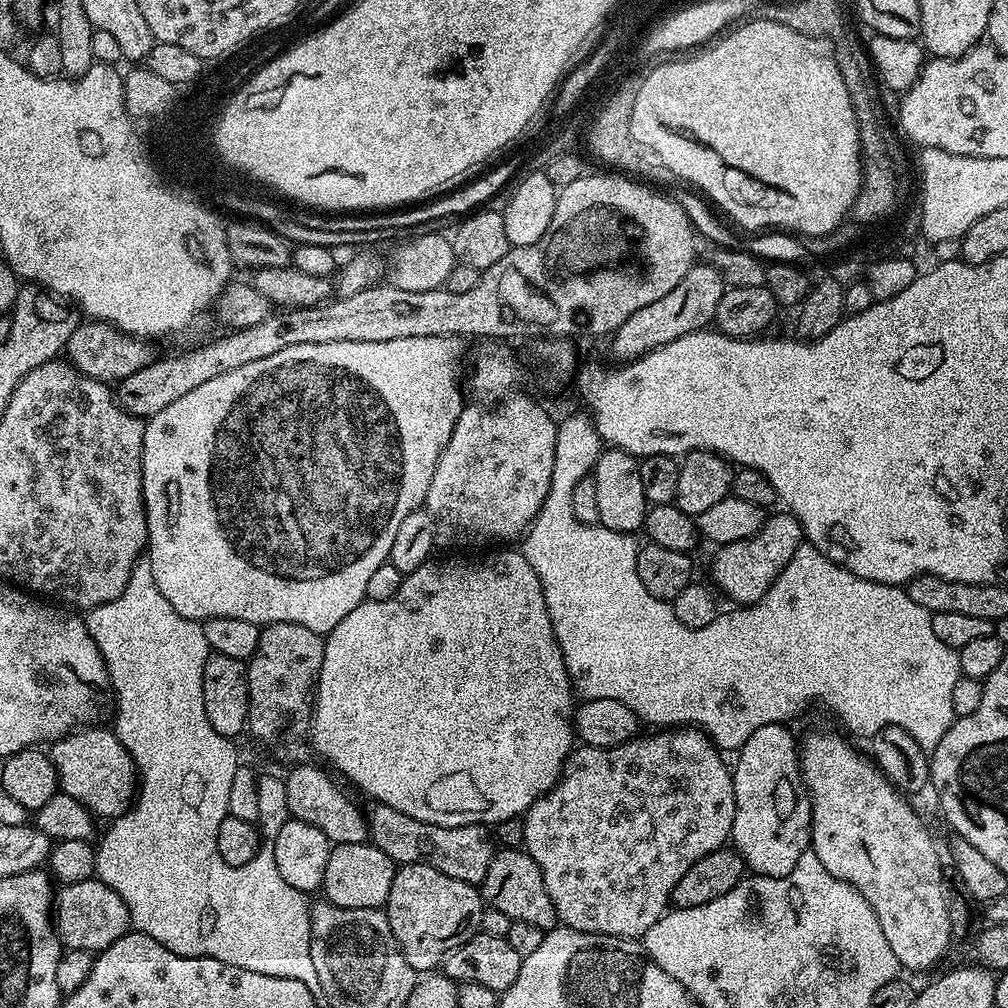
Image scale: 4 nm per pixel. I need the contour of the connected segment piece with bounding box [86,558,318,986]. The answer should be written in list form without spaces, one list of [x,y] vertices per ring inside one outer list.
[[[147,558],[137,560],[134,570],[130,574],[130,578],[126,582],[126,590],[122,590],[122,594],[118,594],[118,598],[114,598],[110,602],[100,604],[97,608],[91,609],[87,613],[86,623],[90,634],[94,638],[94,642],[98,646],[98,650],[102,654],[102,658],[108,667],[108,683],[111,691],[114,693],[114,731],[117,738],[122,742],[122,746],[128,753],[132,755],[132,760],[136,764],[136,771],[138,773],[138,795],[135,797],[134,803],[127,812],[121,816],[115,817],[111,821],[112,824],[104,832],[104,837],[101,838],[100,844],[95,845],[96,850],[96,875],[95,879],[102,881],[106,886],[110,886],[110,890],[114,890],[118,894],[118,898],[122,898],[122,902],[126,902],[128,911],[130,913],[130,924],[137,932],[144,932],[150,938],[154,938],[154,942],[162,942],[162,946],[166,946],[166,950],[174,950],[174,954],[182,954],[183,956],[205,956],[206,958],[218,958],[218,962],[226,962],[230,966],[242,966],[242,970],[254,970],[254,974],[270,974],[274,978],[294,978],[294,982],[302,982],[309,986],[318,985],[318,974],[314,970],[314,961],[310,959],[310,914],[312,909],[310,907],[310,900],[307,895],[302,894],[293,888],[284,887],[282,882],[282,874],[272,876],[272,863],[274,860],[256,860],[256,868],[247,868],[247,866],[230,866],[226,862],[222,862],[222,854],[218,854],[218,826],[222,826],[222,822],[229,816],[228,803],[230,802],[230,784],[234,779],[235,770],[238,767],[238,760],[236,760],[236,748],[229,737],[218,734],[218,730],[214,730],[214,726],[210,726],[210,718],[206,718],[206,706],[202,698],[202,674],[204,667],[210,655],[210,649],[206,642],[206,634],[204,633],[203,623],[186,618],[182,614],[178,614],[178,610],[174,610],[174,606],[170,606],[170,602],[166,602],[166,598],[162,598],[162,590],[158,590],[158,586],[154,582],[154,570],[150,570],[150,562]]]

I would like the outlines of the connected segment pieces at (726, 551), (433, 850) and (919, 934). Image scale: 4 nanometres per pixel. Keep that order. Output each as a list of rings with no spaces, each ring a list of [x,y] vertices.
[[[780,510],[777,516],[769,515],[765,519],[762,530],[758,530],[758,534],[715,549],[716,557],[712,560],[713,581],[711,580],[711,583],[721,593],[724,591],[730,599],[736,600],[732,602],[737,605],[756,604],[768,593],[772,583],[780,577],[782,570],[790,562],[794,550],[798,550],[798,546],[804,539],[804,532],[791,512]]]
[[[373,803],[372,809],[367,809],[366,819],[368,822],[368,840],[375,848],[382,850],[391,858],[392,863],[397,866],[406,864],[419,864],[421,862],[442,870],[442,874],[450,874],[450,878],[458,878],[467,884],[480,885],[486,878],[486,870],[490,870],[490,862],[498,851],[498,845],[493,833],[483,824],[471,824],[470,826],[438,826],[418,822],[410,818],[410,814],[402,814],[385,804]]]
[[[812,732],[802,740],[799,749],[800,774],[812,800],[811,852],[818,854],[818,862],[834,878],[854,886],[866,898],[868,908],[878,918],[878,926],[882,926],[887,951],[901,969],[924,972],[934,967],[947,954],[948,943],[953,943],[954,937],[950,910],[946,910],[946,871],[919,814],[872,760],[854,745],[847,744],[838,733]]]

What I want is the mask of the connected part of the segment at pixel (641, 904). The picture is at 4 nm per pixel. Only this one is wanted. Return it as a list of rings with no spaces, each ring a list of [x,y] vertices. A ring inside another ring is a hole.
[[[680,726],[675,730],[653,732],[656,732],[653,736],[641,735],[617,748],[577,747],[564,763],[564,772],[560,776],[560,781],[546,795],[538,798],[538,802],[534,802],[534,806],[530,806],[522,817],[524,822],[523,851],[530,853],[534,862],[538,862],[542,870],[542,878],[546,882],[546,890],[550,890],[550,898],[554,902],[557,921],[563,927],[603,936],[642,938],[650,930],[650,926],[654,926],[654,922],[658,922],[661,916],[669,911],[672,891],[674,886],[678,886],[682,874],[686,874],[686,870],[694,866],[698,858],[723,848],[729,843],[736,813],[736,799],[734,798],[732,768],[724,765],[724,760],[720,757],[723,756],[721,749],[713,744],[707,732],[701,732],[699,728]]]

